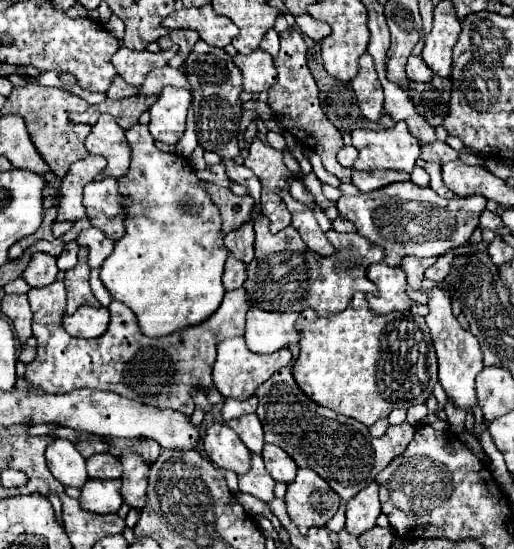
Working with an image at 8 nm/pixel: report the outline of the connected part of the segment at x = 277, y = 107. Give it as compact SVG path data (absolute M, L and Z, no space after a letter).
M290 28L290 30L280 34L280 54L274 58L278 80L268 90L268 104L270 104L276 120L282 124L282 128L288 130L292 136L296 136L296 140L304 148L314 150L322 158L322 166L330 174L334 174L340 182L350 182L352 180L352 168L344 168L336 162L336 152L344 144L342 134L322 112L316 82L314 82L314 78L312 78L312 74L306 66L306 50L308 50L306 42L296 28Z

